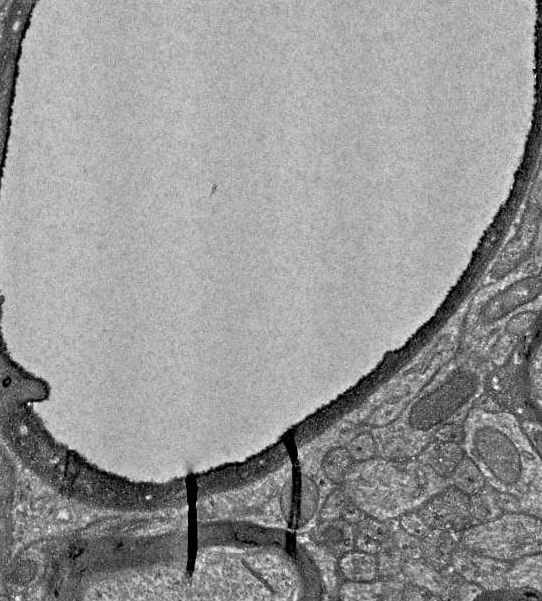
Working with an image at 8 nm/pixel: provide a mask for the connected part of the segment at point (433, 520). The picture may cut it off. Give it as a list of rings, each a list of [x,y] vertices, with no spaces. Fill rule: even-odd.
[[[454,486],[434,496],[417,510],[430,529],[462,533],[473,524],[470,496]]]

